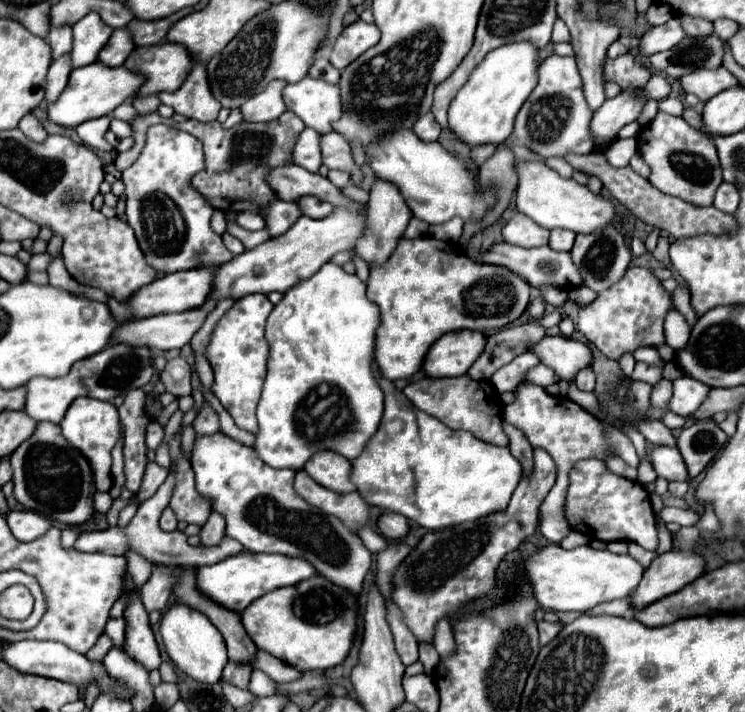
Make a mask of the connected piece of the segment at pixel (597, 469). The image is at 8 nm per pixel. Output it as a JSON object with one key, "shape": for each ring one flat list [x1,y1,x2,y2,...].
{"shape":[[595,458,583,460,571,468,563,516,571,530,579,530,591,540,637,542,645,550,657,550,659,544,655,514,645,486,609,472,605,462]]}

